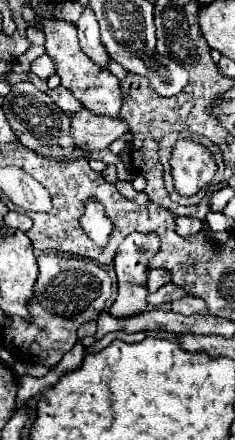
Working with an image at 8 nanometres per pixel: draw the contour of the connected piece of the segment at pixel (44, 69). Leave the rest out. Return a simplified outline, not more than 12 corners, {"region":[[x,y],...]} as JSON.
{"region":[[41,55],[31,63],[37,77],[47,79],[55,73],[53,61]]}

